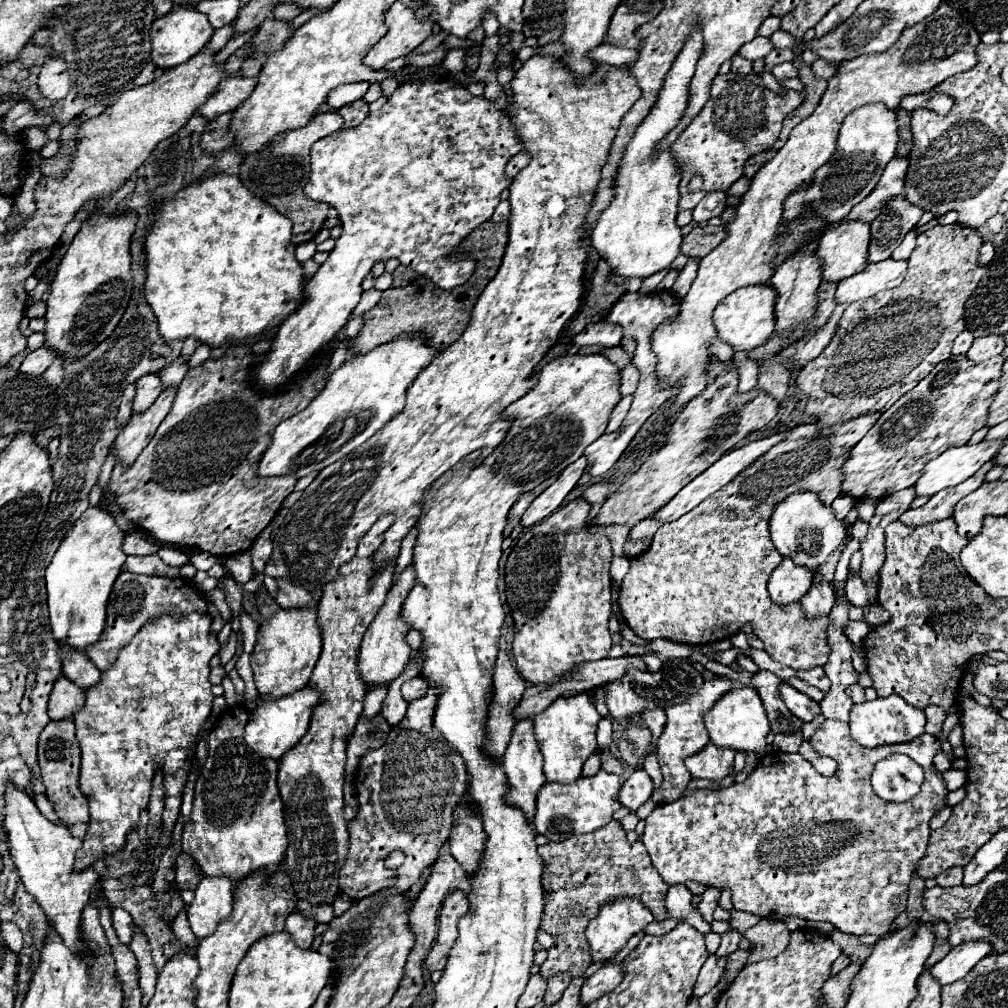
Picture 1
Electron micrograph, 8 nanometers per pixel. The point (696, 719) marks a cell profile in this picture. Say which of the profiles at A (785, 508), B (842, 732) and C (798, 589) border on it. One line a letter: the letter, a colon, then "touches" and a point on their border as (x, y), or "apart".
A: apart
B: touches (670, 802)
C: apart

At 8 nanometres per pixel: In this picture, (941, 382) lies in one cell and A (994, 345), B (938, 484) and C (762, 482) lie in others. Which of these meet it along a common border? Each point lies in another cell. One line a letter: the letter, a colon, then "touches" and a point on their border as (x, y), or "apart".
A: touches (981, 361)
B: touches (936, 457)
C: touches (852, 448)

